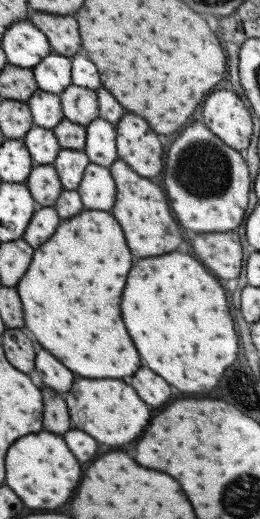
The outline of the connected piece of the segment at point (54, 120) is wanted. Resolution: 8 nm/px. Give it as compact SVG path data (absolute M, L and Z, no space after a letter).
M36 88L26 102L31 113L31 121L38 127L52 129L64 118L59 96L56 94Z

